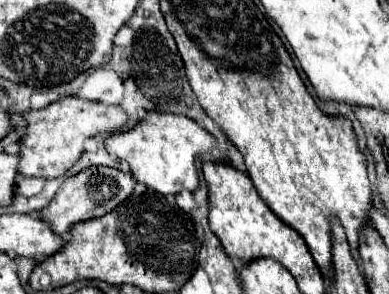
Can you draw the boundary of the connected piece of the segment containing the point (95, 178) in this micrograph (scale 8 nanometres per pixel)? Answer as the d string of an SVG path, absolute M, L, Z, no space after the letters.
M88 167L84 171L80 171L78 175L70 177L68 181L64 181L64 185L58 189L56 197L52 199L52 203L40 211L42 219L46 219L52 225L52 231L66 235L72 225L80 223L80 221L90 221L90 219L98 219L104 217L106 213L114 211L122 201L126 201L136 187L136 179L132 177L130 171L120 171L120 169L112 169L112 167Z

